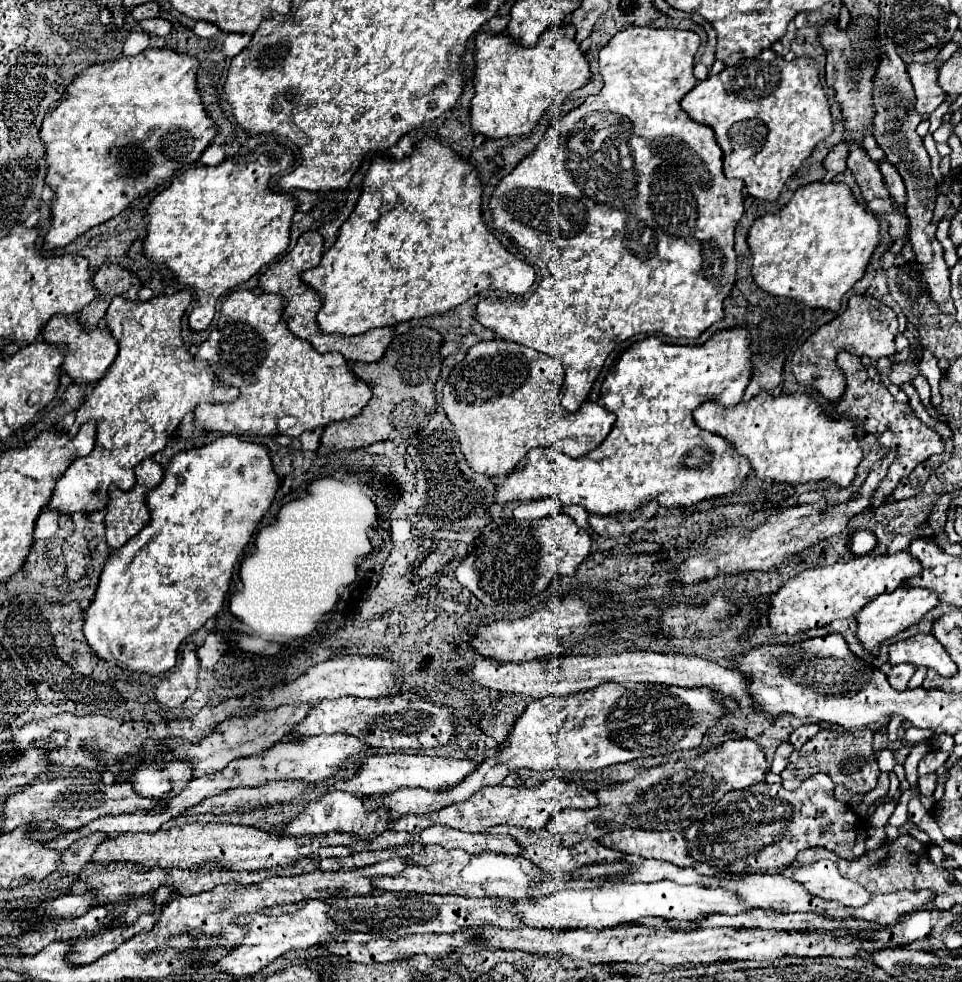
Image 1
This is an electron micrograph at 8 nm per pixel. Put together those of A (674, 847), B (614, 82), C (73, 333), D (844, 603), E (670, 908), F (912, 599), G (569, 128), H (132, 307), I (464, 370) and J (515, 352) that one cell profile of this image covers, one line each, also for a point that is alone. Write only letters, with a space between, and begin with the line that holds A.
A
B G
C
D
E
F
H
I J

